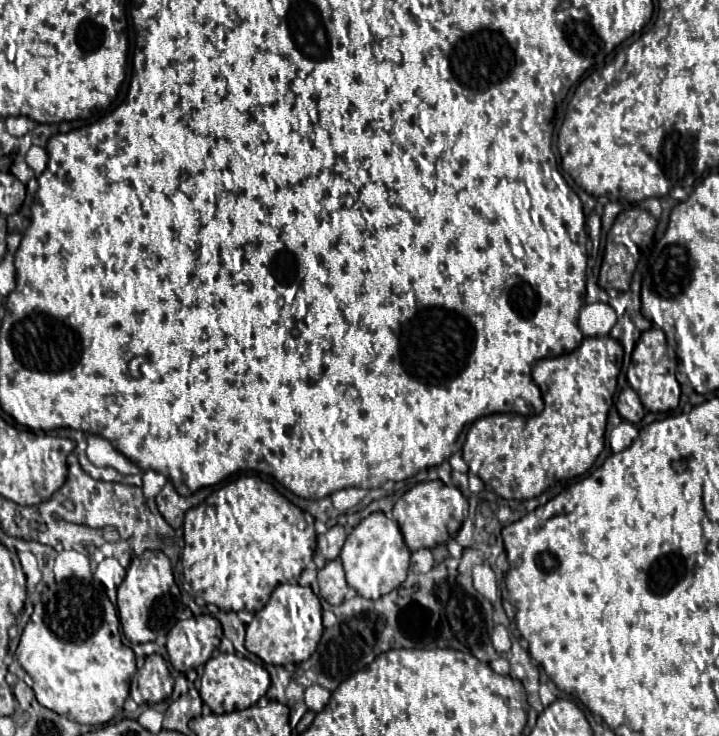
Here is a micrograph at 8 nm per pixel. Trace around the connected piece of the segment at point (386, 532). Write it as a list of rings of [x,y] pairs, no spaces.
[[[371,513],[347,535],[339,557],[349,587],[353,587],[365,599],[379,599],[405,581],[411,551],[407,549],[399,525],[393,519],[387,519],[383,513]]]

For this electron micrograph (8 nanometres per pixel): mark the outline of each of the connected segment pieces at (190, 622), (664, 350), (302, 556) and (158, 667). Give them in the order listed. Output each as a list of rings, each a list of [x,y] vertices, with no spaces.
[[[211,615],[177,621],[167,633],[167,653],[171,665],[183,673],[185,669],[201,667],[219,647],[223,630]]]
[[[661,329],[645,331],[639,337],[639,341],[635,343],[635,349],[631,355],[631,365],[627,369],[627,381],[639,393],[643,407],[647,407],[649,411],[655,411],[655,413],[663,413],[663,411],[673,411],[679,405],[681,389],[677,383],[676,371],[676,355],[665,341],[665,333]]]
[[[243,475],[227,487],[221,487],[201,505],[189,509],[185,513],[183,539],[185,547],[181,553],[181,563],[183,575],[191,585],[191,593],[195,597],[203,597],[205,603],[213,603],[223,611],[245,609],[249,613],[263,609],[277,585],[297,579],[311,561],[317,545],[313,517],[291,505],[271,483],[249,475]]]
[[[153,654],[145,659],[142,668],[138,669],[131,681],[130,697],[139,705],[156,704],[167,700],[174,686],[174,678],[171,676],[166,661],[159,654]]]

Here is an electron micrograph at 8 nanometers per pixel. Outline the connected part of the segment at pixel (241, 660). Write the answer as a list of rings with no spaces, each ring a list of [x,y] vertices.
[[[217,653],[215,657],[211,657],[205,663],[199,693],[201,693],[203,703],[213,713],[221,715],[221,713],[229,713],[235,709],[247,709],[247,707],[255,705],[267,693],[269,685],[271,685],[269,673],[261,665],[249,661],[247,657],[235,655],[235,653]]]

